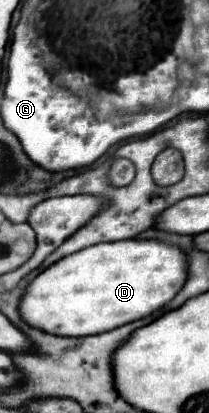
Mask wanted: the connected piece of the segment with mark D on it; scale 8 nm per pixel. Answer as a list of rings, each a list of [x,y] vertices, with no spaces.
[[[130,239],[112,241],[106,245],[92,245],[44,269],[28,287],[20,301],[20,313],[30,325],[48,333],[64,337],[88,337],[112,331],[136,319],[148,317],[172,301],[188,279],[188,259],[184,251],[172,243],[158,239]]]

